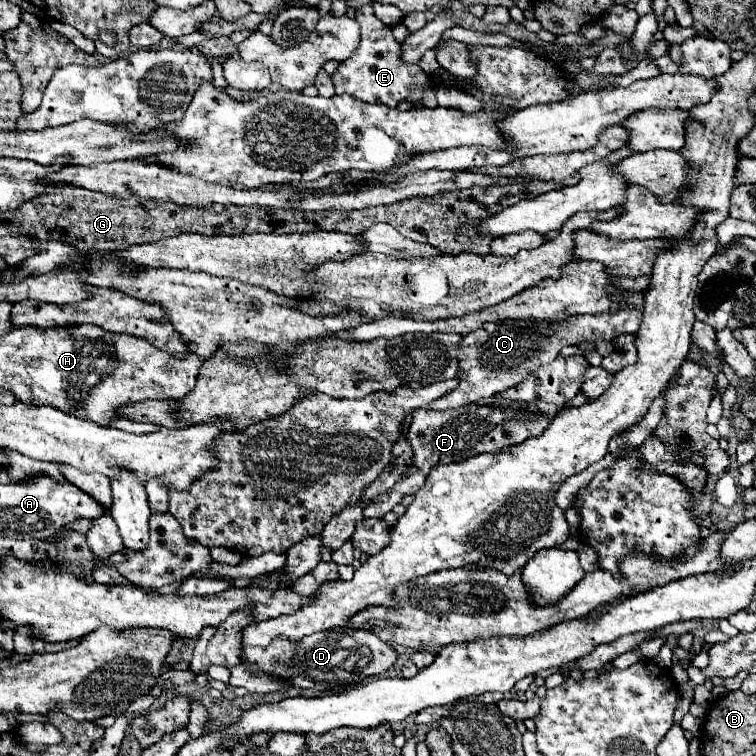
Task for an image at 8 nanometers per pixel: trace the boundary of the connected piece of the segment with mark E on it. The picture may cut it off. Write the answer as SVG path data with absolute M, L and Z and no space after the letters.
M371 5L357 7L355 21L361 27L361 43L349 59L339 63L337 69L337 95L351 95L367 103L383 103L387 107L397 107L415 89L429 89L435 83L419 69L419 65L405 65L399 59L399 43L395 41L391 27L379 21Z

